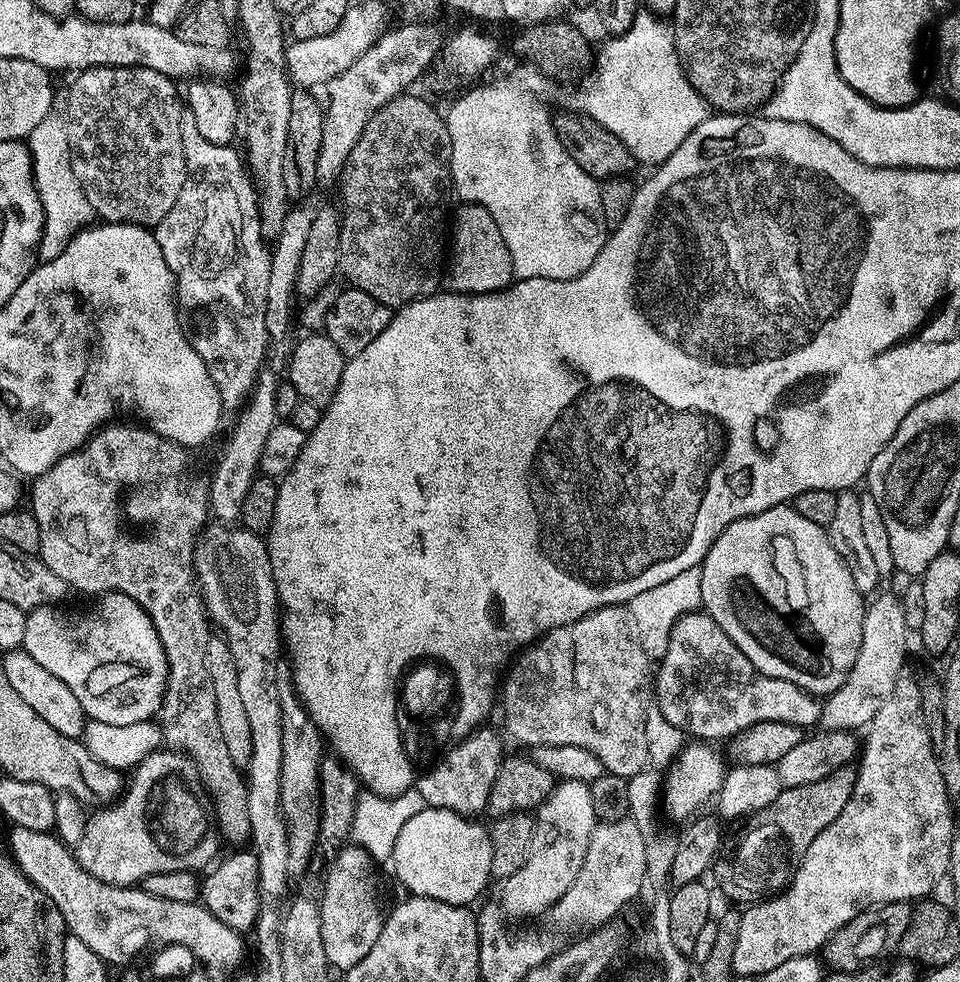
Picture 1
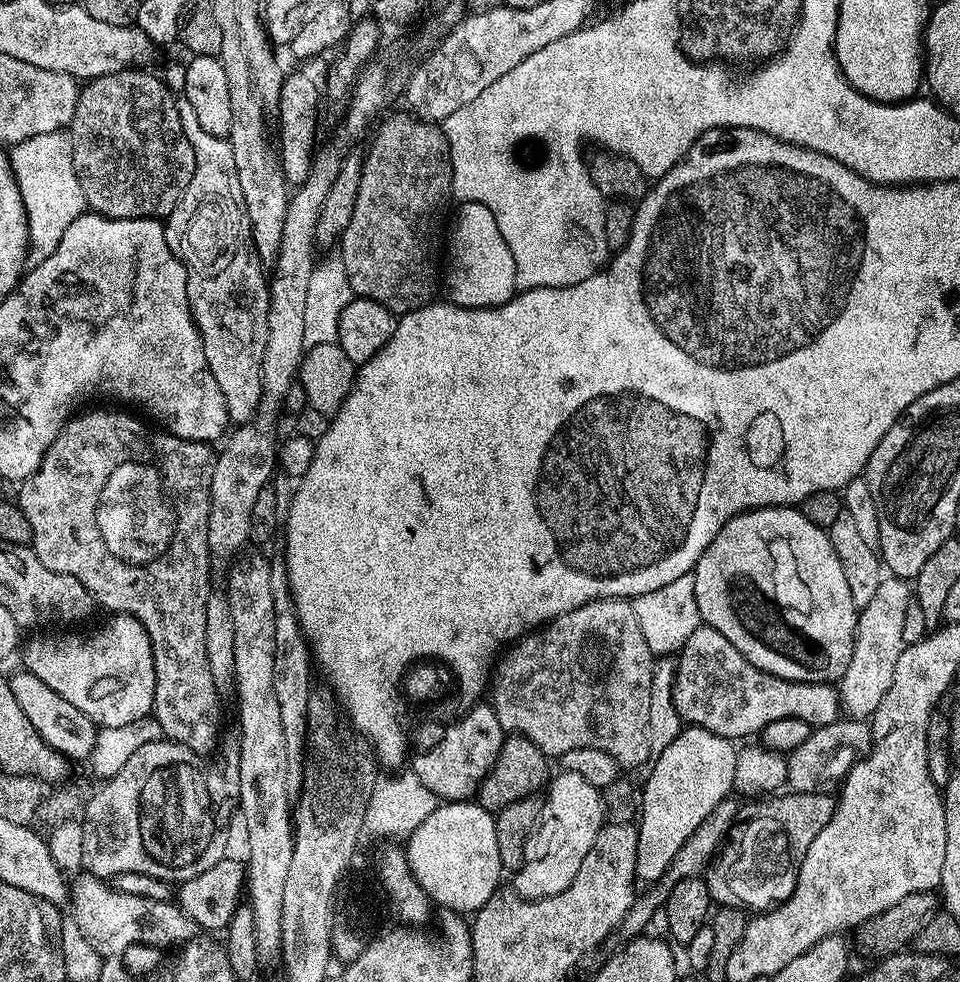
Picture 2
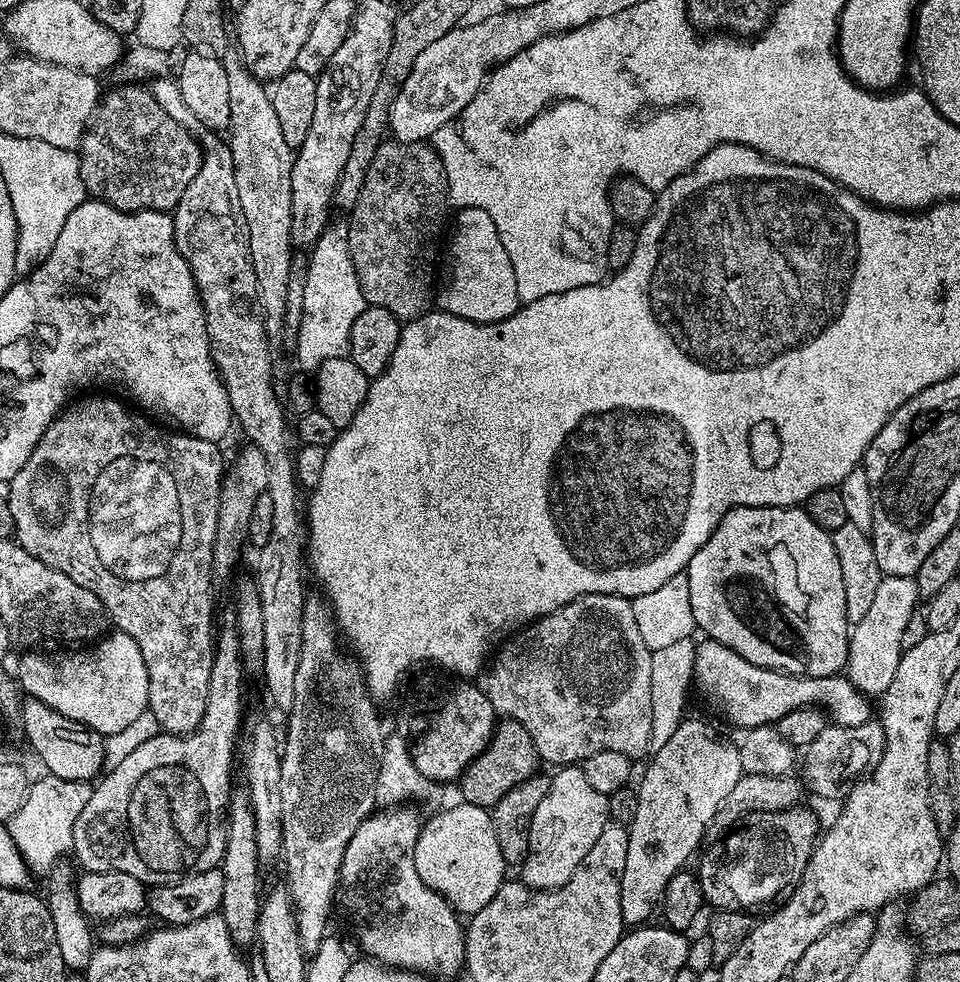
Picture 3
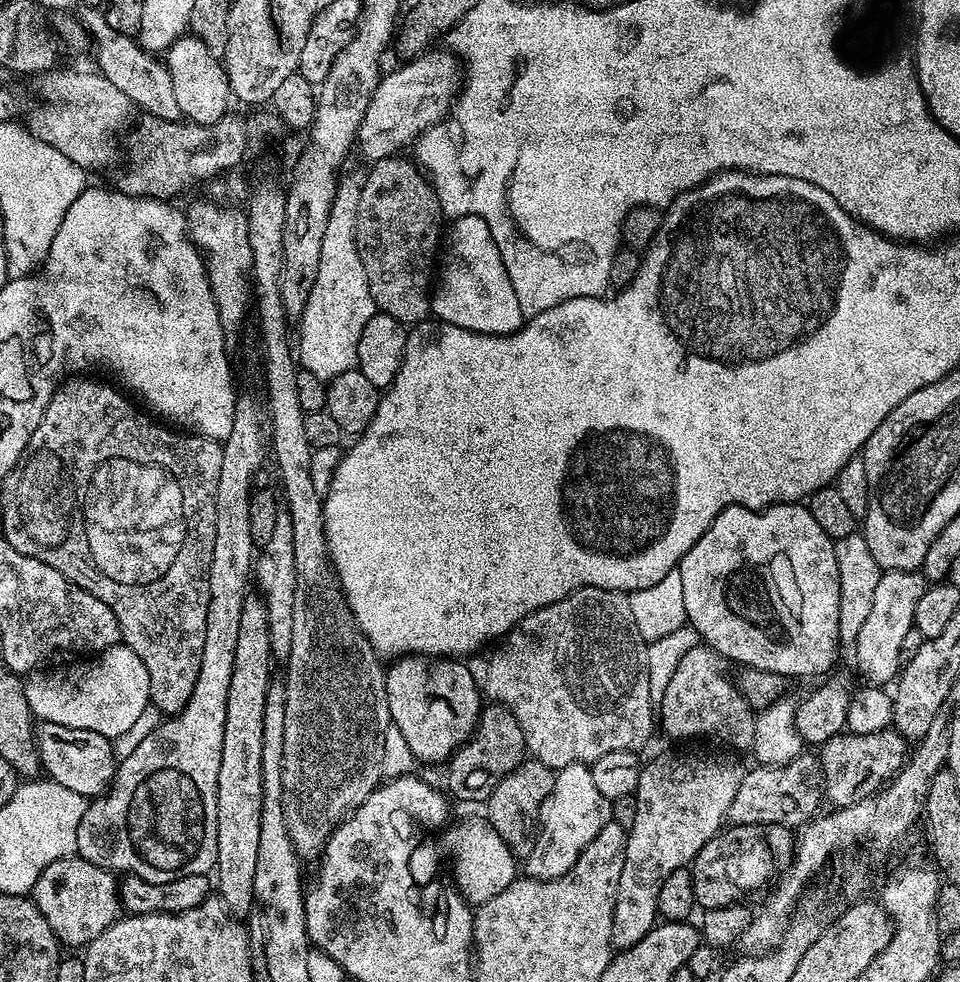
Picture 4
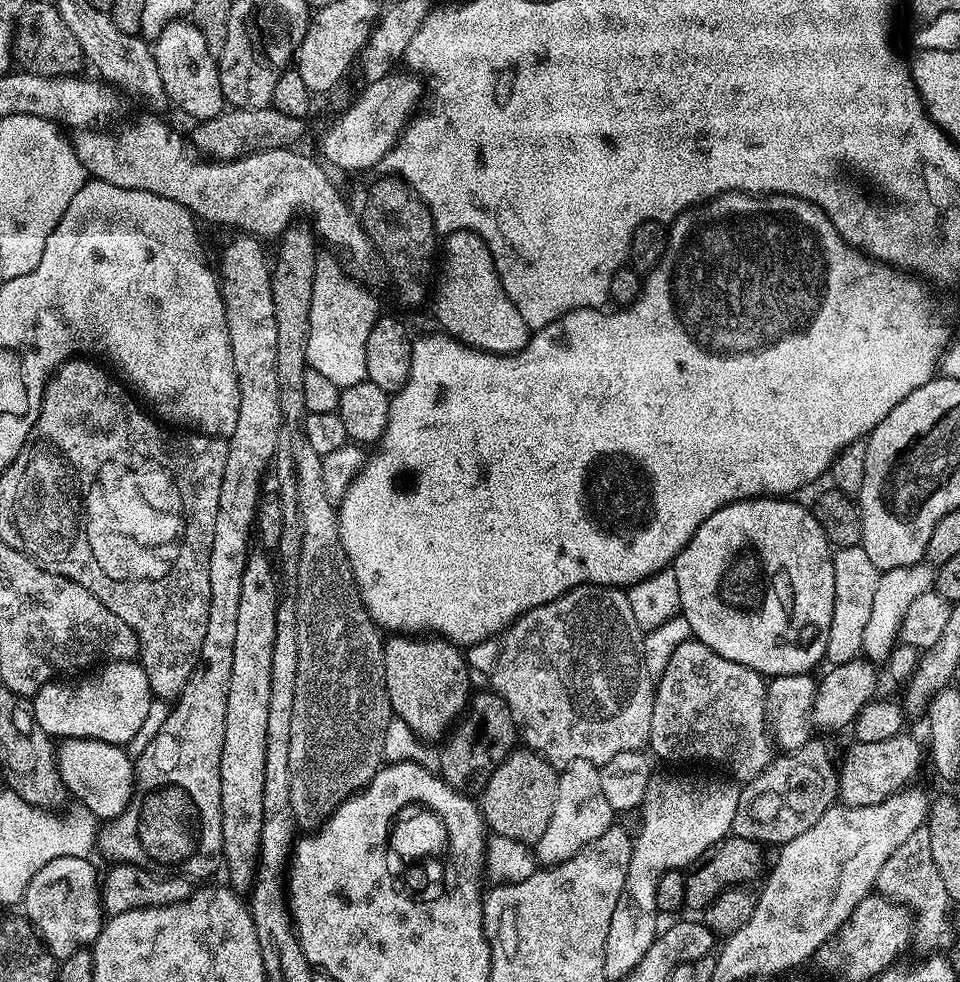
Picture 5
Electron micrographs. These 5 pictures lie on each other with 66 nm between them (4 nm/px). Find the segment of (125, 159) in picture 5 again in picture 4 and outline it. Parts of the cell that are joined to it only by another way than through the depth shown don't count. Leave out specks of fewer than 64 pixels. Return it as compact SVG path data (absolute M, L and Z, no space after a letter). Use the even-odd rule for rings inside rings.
M63 66L41 75L40 105L26 120L29 132L39 140L54 146L70 158L79 168L104 168L116 156L116 144L112 135L116 132L116 119L128 112L130 102L110 78L100 75L99 71L71 72Z

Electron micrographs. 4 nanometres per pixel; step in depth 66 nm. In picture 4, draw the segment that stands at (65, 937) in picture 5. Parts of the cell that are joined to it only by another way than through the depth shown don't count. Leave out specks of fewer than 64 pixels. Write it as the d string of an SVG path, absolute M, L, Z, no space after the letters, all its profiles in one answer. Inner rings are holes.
M79 854L63 856L60 860L50 862L46 870L38 878L30 893L38 910L42 910L42 918L50 922L50 930L54 930L56 939L61 945L77 950L83 949L102 930L106 930L115 920L121 919L120 886L115 871L94 866L94 862L84 860Z

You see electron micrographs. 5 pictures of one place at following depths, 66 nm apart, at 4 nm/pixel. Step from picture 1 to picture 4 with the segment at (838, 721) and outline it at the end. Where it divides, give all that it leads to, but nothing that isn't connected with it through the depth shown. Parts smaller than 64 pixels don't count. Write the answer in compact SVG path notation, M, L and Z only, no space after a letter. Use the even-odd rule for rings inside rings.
M919 571L914 572L884 572L874 589L874 603L870 615L862 625L854 645L856 664L865 676L865 681L876 686L888 686L895 681L901 667L900 651L908 640L908 628L916 622L918 598L922 598L926 581Z

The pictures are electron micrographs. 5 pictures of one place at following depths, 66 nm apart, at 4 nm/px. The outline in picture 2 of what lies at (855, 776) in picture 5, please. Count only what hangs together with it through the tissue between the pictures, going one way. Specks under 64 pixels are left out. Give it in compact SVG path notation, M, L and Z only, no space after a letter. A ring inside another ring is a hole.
M841 718L830 722L830 726L813 728L810 738L798 746L798 750L787 753L787 787L793 792L823 792L839 785L848 771L872 748L872 725L860 718Z

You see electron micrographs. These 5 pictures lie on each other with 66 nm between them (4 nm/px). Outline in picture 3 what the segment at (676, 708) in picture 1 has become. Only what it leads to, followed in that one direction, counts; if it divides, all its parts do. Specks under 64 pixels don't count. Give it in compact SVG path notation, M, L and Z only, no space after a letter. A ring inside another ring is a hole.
M701 639L696 645L692 679L695 687L713 704L732 724L741 730L749 730L768 725L779 725L790 710L817 707L830 717L832 724L838 726L862 726L873 719L873 701L859 692L847 675L834 676L795 676L789 672L776 672L772 668L754 666L746 662L742 654L730 650L717 640Z

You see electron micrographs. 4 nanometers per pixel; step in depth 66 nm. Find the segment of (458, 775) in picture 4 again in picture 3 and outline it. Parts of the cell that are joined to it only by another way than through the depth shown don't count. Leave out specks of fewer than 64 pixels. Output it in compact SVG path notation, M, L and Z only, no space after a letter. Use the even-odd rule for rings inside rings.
M507 718L501 719L496 726L496 732L492 735L492 740L486 746L486 750L482 754L478 754L478 758L474 758L474 762L470 762L470 766L465 770L464 775L458 781L458 787L462 795L463 803L473 804L479 808L491 809L506 794L510 794L510 790L514 790L514 786L518 786L522 782L526 782L530 777L537 775L541 771L542 761L538 750L534 746L534 742L530 738L530 734L526 734L526 730L522 726L522 722L514 722Z

